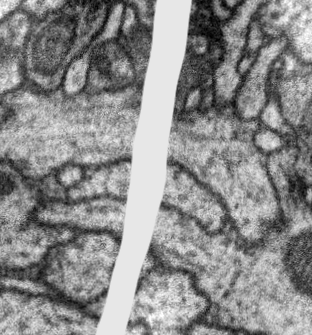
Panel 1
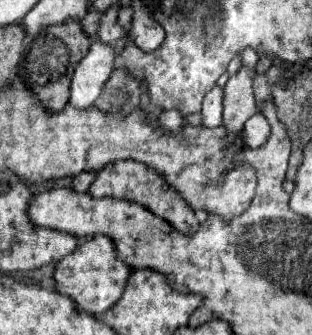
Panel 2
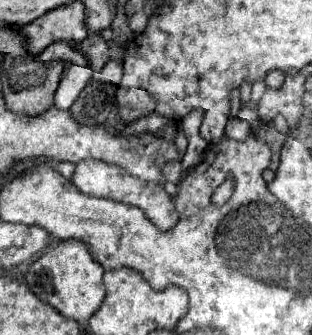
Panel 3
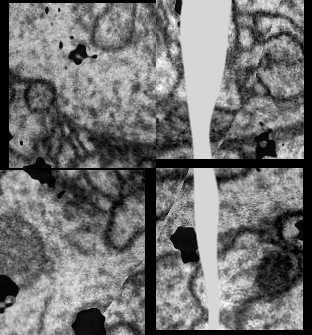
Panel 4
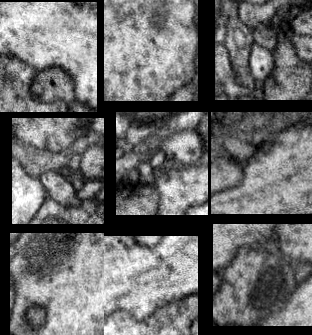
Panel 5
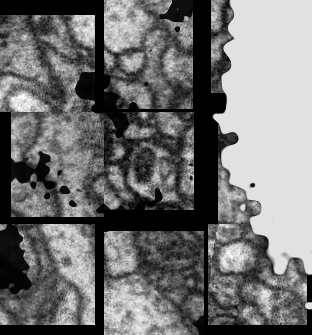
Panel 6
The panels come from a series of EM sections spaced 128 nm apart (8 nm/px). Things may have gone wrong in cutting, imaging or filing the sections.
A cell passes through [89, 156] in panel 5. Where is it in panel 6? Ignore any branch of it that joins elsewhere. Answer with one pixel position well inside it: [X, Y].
[132, 93]

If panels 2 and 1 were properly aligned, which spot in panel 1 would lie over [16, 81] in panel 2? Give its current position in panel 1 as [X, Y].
[11, 81]

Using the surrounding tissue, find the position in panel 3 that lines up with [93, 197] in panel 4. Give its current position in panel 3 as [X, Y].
[177, 178]

